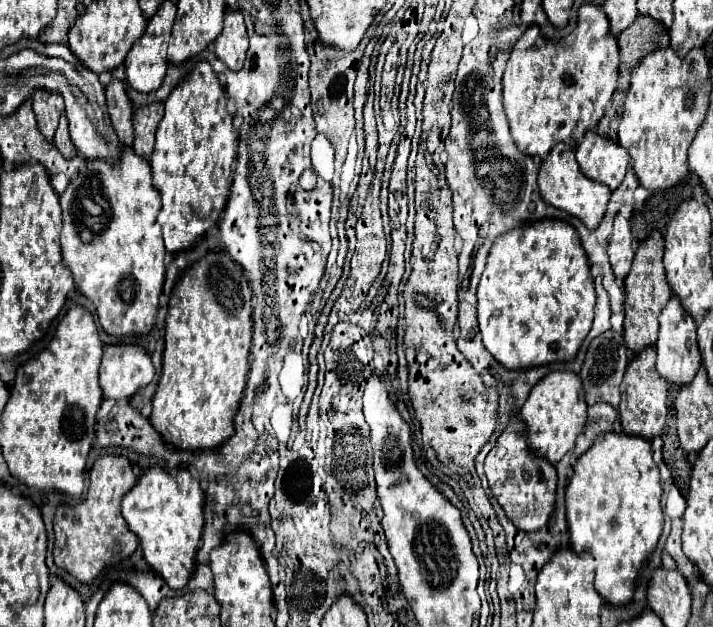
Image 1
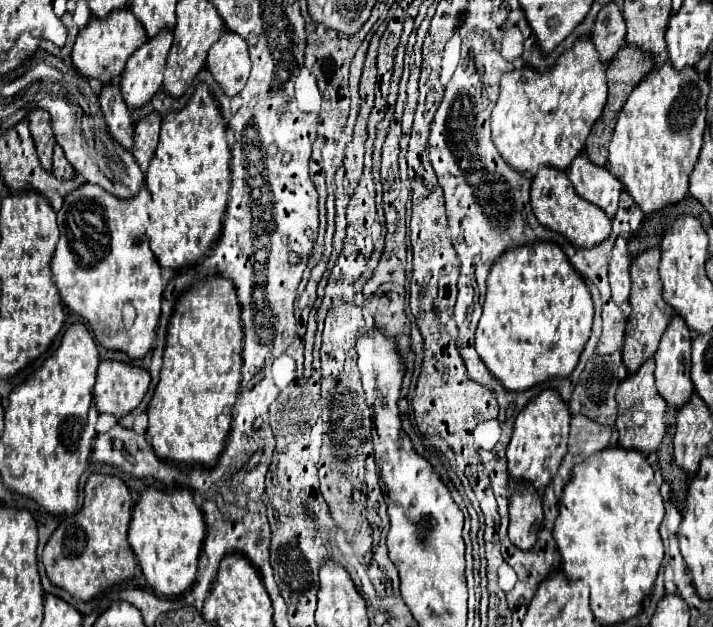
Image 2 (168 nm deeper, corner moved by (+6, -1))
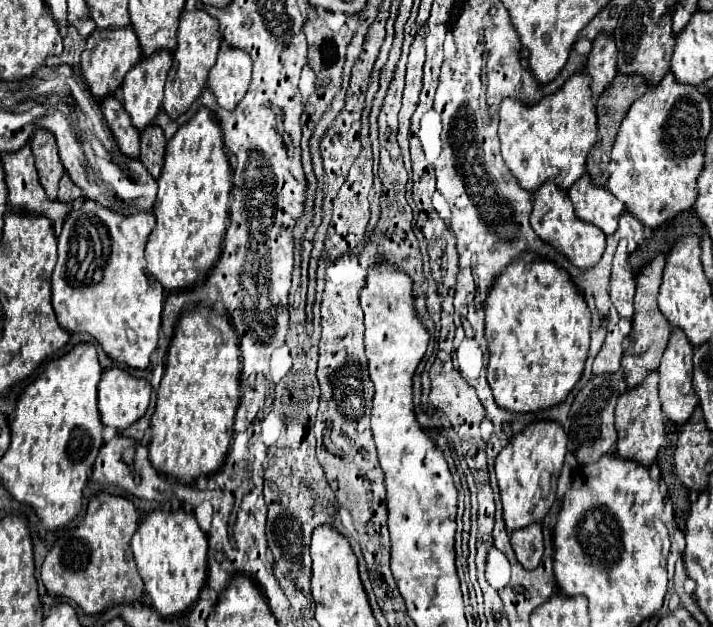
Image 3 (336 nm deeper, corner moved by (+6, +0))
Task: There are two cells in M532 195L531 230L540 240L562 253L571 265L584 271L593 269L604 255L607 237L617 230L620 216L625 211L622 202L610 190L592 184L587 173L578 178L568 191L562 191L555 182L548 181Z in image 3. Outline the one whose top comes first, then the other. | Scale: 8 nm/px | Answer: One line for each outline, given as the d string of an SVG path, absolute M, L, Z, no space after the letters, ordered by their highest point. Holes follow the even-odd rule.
M584 173L567 194L578 219L597 226L606 237L614 235L625 207L610 190L592 184L590 175Z
M546 182L532 195L533 209L529 219L531 230L534 230L540 240L562 253L563 257L571 262L571 265L584 271L593 269L593 266L596 266L604 255L607 237L597 226L577 218L567 191L559 189L555 182Z

